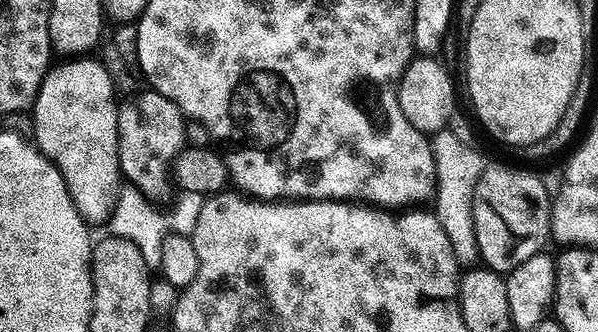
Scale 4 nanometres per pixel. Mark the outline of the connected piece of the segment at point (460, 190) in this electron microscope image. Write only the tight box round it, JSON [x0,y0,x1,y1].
[430,129,487,266]

